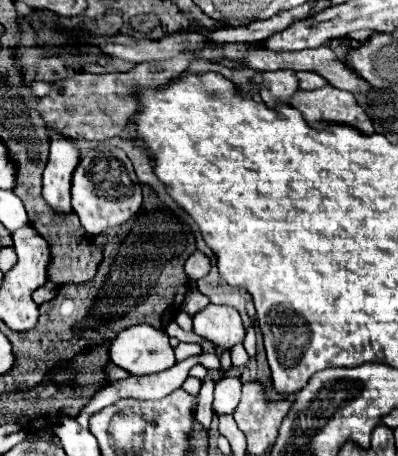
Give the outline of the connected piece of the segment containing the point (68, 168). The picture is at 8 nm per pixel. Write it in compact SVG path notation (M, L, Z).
M52 134L50 158L42 176L42 196L54 212L68 214L70 208L70 178L80 156L72 142Z

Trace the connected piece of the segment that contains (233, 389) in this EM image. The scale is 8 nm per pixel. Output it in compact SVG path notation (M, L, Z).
M222 376L216 382L212 410L216 414L232 414L236 410L236 404L240 402L240 390L242 390L242 382L238 378Z

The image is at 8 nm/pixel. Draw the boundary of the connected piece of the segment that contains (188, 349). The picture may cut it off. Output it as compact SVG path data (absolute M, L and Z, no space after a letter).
M180 342L178 346L174 349L174 354L177 362L181 362L184 358L188 356L194 356L194 352L197 354L202 353L202 348L200 348L200 344L198 343L188 343L188 342Z

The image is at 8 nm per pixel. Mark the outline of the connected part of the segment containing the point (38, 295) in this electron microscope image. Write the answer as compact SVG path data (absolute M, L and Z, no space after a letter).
M46 282L44 286L40 286L40 288L32 294L32 298L34 298L36 304L48 302L48 300L52 300L54 296L56 296L56 284L52 284L52 282Z

